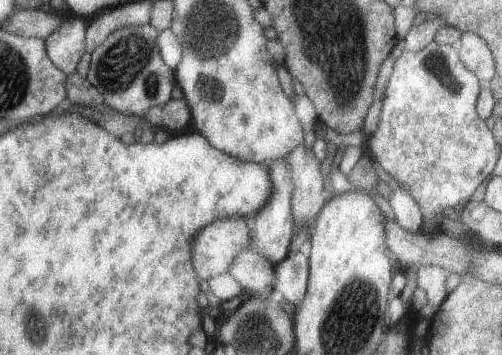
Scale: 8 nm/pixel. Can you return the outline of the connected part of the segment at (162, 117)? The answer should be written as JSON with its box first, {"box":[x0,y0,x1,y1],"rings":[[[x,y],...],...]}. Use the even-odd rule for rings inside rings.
{"box":[142,97,195,133],"rings":[[[184,97],[180,100],[172,99],[164,106],[152,108],[148,114],[144,114],[142,120],[148,120],[157,130],[164,129],[174,133],[186,130],[195,118],[188,99]]]}

